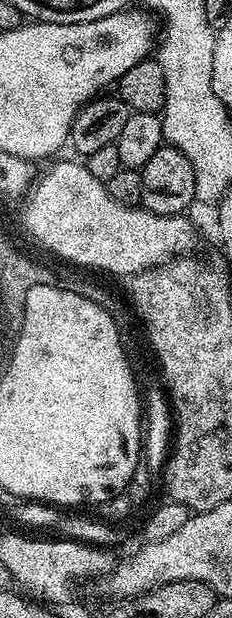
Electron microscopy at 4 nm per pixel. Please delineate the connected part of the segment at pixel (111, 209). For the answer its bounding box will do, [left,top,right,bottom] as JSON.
[21,161,197,276]

